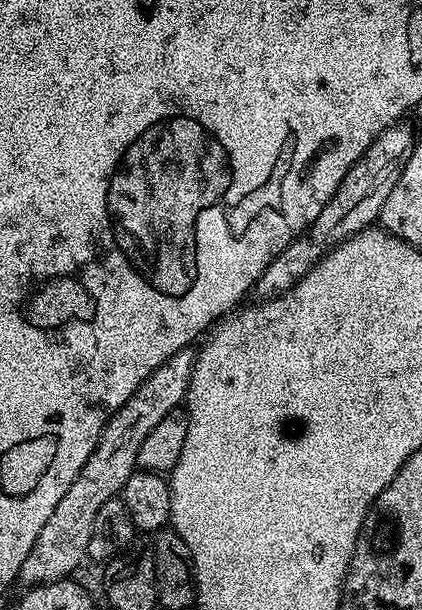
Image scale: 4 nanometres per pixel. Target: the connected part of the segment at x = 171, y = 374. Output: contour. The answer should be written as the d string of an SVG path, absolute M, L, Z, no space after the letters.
M183 347L178 353L174 353L174 357L162 361L162 365L158 365L158 369L154 369L154 373L150 373L150 377L146 377L146 381L142 381L142 385L138 385L138 389L130 397L130 401L126 401L126 405L122 405L122 409L118 409L108 418L108 423L100 434L100 440L94 453L90 453L86 465L82 465L78 477L74 477L74 485L70 485L70 489L66 489L66 497L62 497L62 501L58 501L58 506L54 508L54 513L50 513L50 521L46 521L46 525L42 525L42 533L38 533L38 541L34 541L34 549L30 549L30 557L26 557L26 561L22 561L22 569L18 576L21 584L24 582L24 585L35 585L67 579L80 562L85 562L90 533L98 509L102 509L102 505L106 505L106 501L117 498L123 492L126 481L130 481L133 471L137 470L138 449L142 445L142 441L146 441L150 429L154 429L154 425L158 425L158 421L162 421L162 417L166 417L166 413L177 410L187 400L193 362L193 348Z

